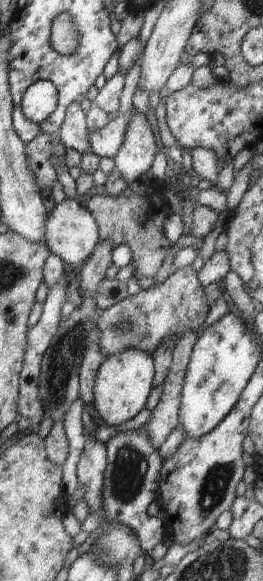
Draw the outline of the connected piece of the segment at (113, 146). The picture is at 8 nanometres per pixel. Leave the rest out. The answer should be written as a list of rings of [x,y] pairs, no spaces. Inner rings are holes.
[[[142,54],[138,56],[139,59],[126,72],[117,118],[101,130],[88,132],[91,150],[101,158],[103,156],[113,158],[121,148],[129,119],[133,109],[135,109],[133,107],[133,94],[135,94],[135,90],[138,88],[140,79],[141,57]]]

